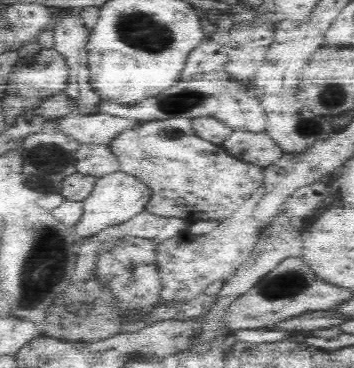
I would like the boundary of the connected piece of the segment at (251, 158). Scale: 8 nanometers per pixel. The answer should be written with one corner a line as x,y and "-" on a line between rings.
232,130
225,141
217,144
217,147
235,159
241,159
262,168
271,165
284,153
273,138
267,133
236,132

